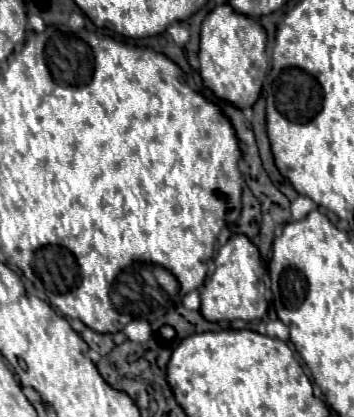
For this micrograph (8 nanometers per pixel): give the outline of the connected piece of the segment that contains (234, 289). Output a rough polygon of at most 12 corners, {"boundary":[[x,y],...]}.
{"boundary":[[235,234],[201,292],[209,322],[262,318],[263,262]]}

